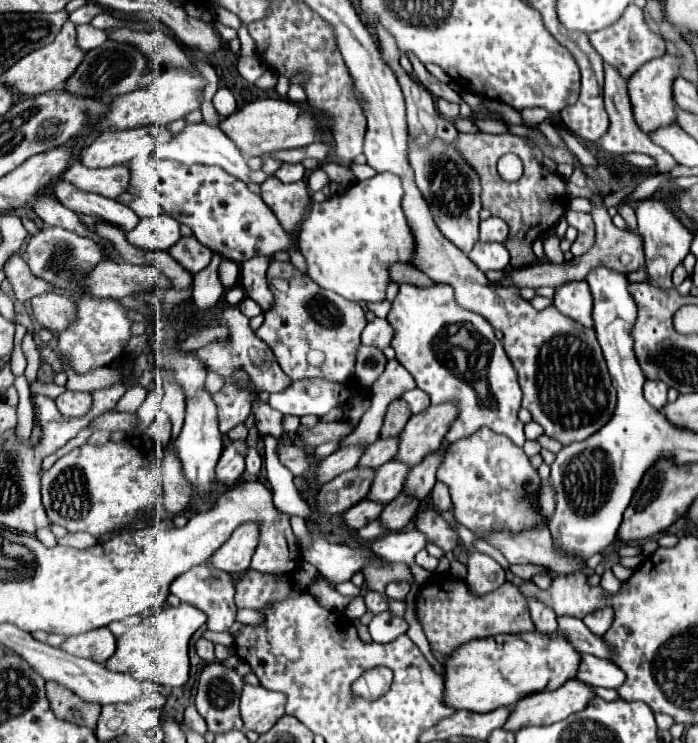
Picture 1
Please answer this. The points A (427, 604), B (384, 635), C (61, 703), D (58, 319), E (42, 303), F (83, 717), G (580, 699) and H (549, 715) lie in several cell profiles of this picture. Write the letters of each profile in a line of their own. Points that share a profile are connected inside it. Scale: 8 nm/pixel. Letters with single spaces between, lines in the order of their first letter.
A
B
C F
D E
G H

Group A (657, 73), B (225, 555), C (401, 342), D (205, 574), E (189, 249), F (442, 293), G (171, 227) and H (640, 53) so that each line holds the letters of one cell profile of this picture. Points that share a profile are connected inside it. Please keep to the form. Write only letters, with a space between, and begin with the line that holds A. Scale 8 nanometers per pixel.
A
B
C F
D
E
G
H

